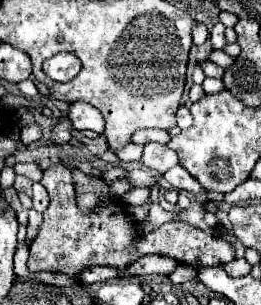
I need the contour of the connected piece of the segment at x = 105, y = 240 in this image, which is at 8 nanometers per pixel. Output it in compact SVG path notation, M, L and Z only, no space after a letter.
M54 164L46 168L40 182L47 190L50 202L48 208L44 210L44 220L38 228L36 242L30 244L28 270L34 274L56 272L76 278L84 268L100 264L100 266L116 268L122 274L120 278L132 278L132 274L126 276L128 266L146 254L168 256L196 270L204 266L222 266L234 258L232 244L214 238L204 230L194 228L186 222L166 222L148 236L144 236L138 234L138 224L134 222L126 206L120 202L104 200L94 210L88 212L80 210L76 204L72 172L62 164Z

